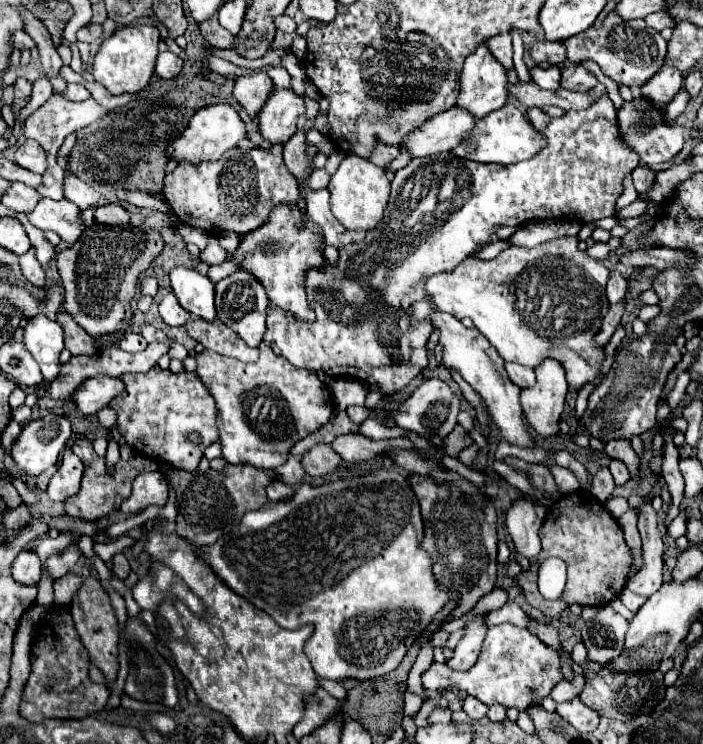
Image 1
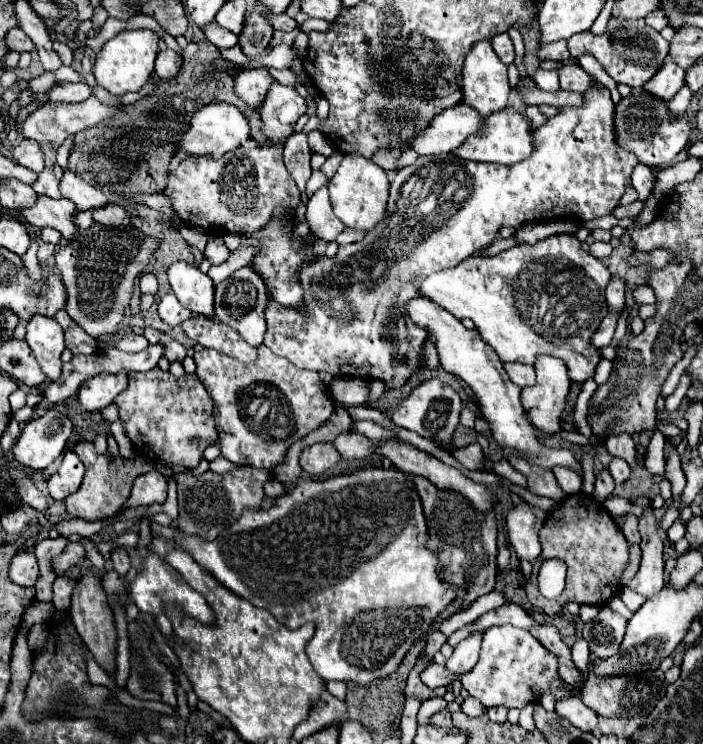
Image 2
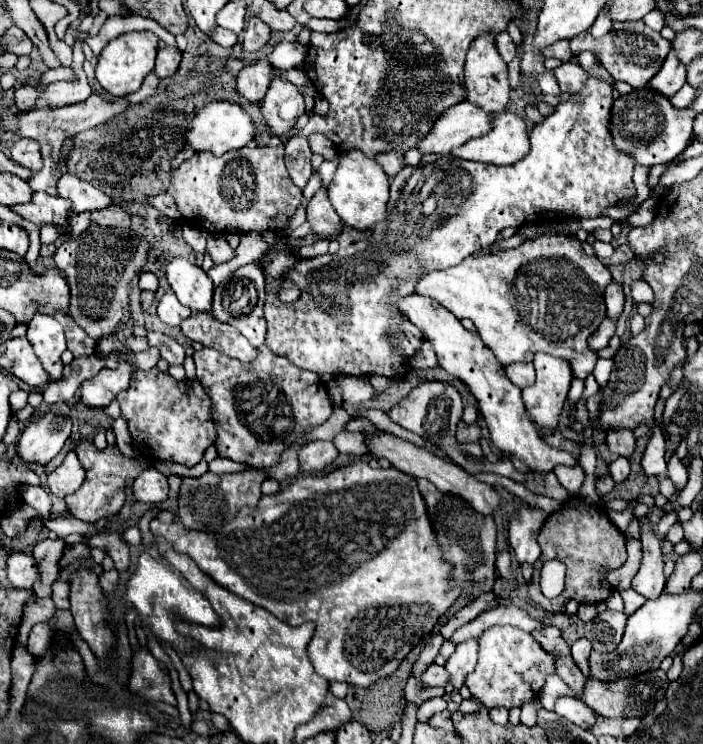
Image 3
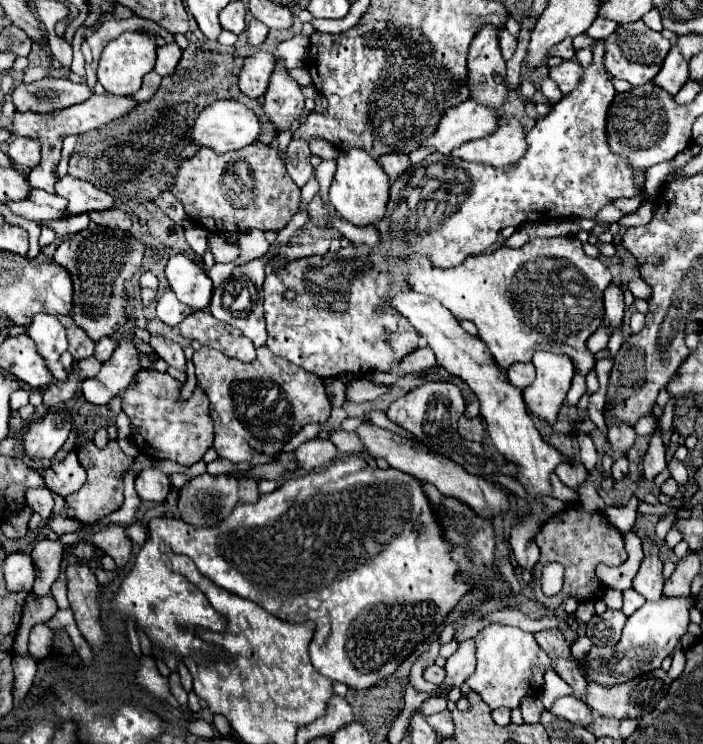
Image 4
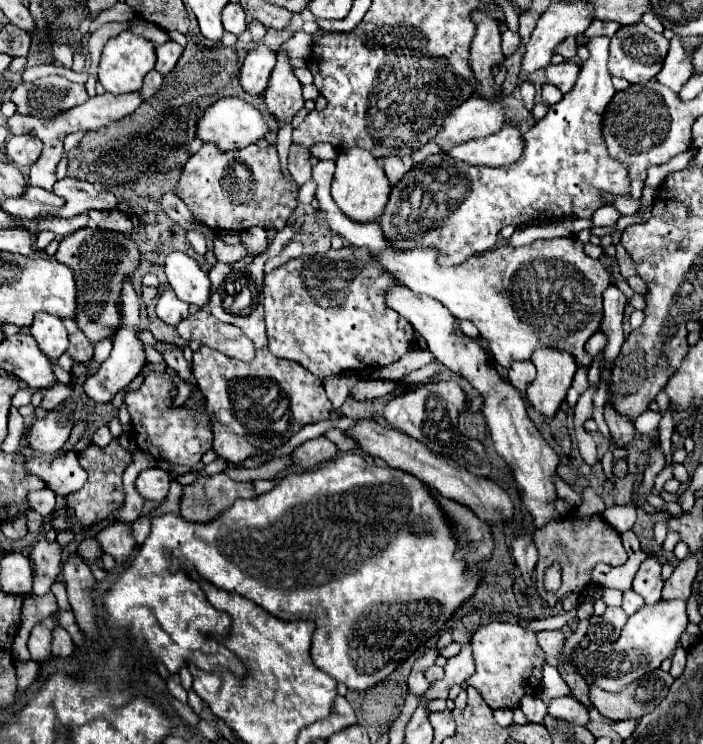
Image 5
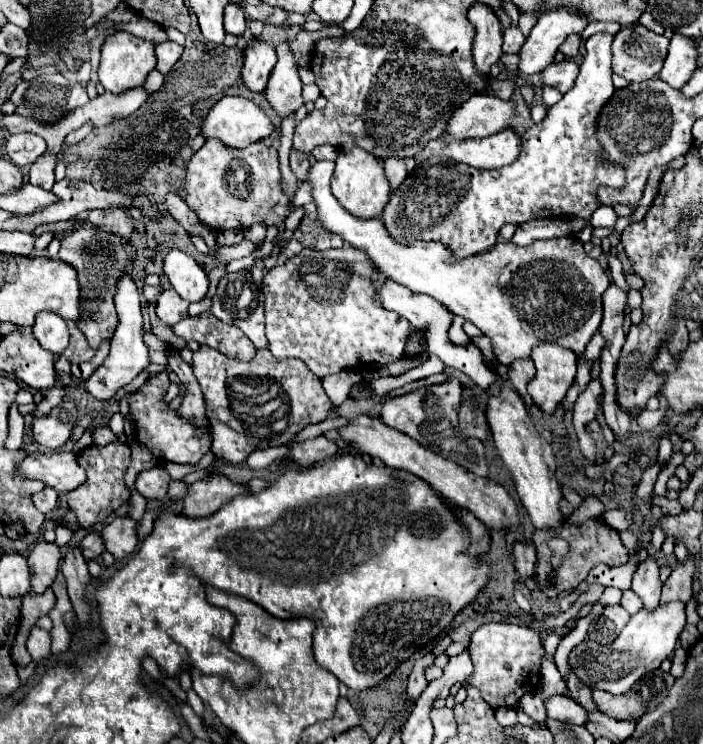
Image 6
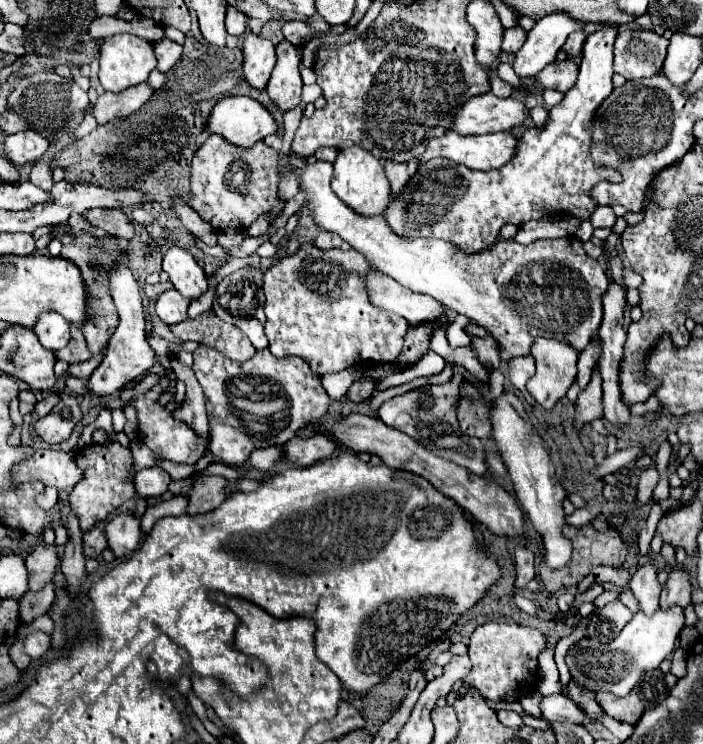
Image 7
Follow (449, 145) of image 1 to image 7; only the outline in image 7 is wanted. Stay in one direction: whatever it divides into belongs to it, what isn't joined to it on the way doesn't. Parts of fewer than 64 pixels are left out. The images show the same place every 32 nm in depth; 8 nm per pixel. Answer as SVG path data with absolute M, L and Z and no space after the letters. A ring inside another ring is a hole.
M492 92L470 98L454 116L452 128L460 136L492 134L518 126L524 120L524 102L498 98Z

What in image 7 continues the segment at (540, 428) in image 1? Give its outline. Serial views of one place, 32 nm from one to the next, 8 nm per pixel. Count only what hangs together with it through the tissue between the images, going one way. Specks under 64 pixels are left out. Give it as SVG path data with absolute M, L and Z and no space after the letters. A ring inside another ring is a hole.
M538 338L536 346L532 346L532 356L536 360L536 374L526 388L542 408L552 410L576 378L578 352L572 346L564 346L564 342Z

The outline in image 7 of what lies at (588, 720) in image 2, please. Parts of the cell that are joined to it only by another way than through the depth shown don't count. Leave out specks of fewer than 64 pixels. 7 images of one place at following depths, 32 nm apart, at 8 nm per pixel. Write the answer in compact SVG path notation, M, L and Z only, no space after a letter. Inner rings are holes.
M552 694L542 698L542 712L546 720L558 720L558 722L572 722L572 724L582 724L586 714L570 702L566 694Z

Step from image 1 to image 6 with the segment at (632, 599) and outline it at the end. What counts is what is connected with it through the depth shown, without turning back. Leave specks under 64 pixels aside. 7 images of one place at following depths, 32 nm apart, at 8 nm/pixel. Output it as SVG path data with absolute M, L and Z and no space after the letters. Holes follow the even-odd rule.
M626 590L624 596L622 596L622 606L624 606L630 614L636 614L636 612L642 608L642 600L640 600L632 590Z

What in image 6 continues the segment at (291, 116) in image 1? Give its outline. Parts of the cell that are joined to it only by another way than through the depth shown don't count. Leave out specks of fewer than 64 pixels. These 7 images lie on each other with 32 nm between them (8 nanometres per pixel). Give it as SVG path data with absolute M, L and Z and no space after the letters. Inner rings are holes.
M280 44L276 48L278 64L274 66L274 72L266 86L266 100L276 110L280 118L290 116L296 112L304 100L302 100L302 82L298 78L298 66L294 62L294 54L288 48L288 44Z

